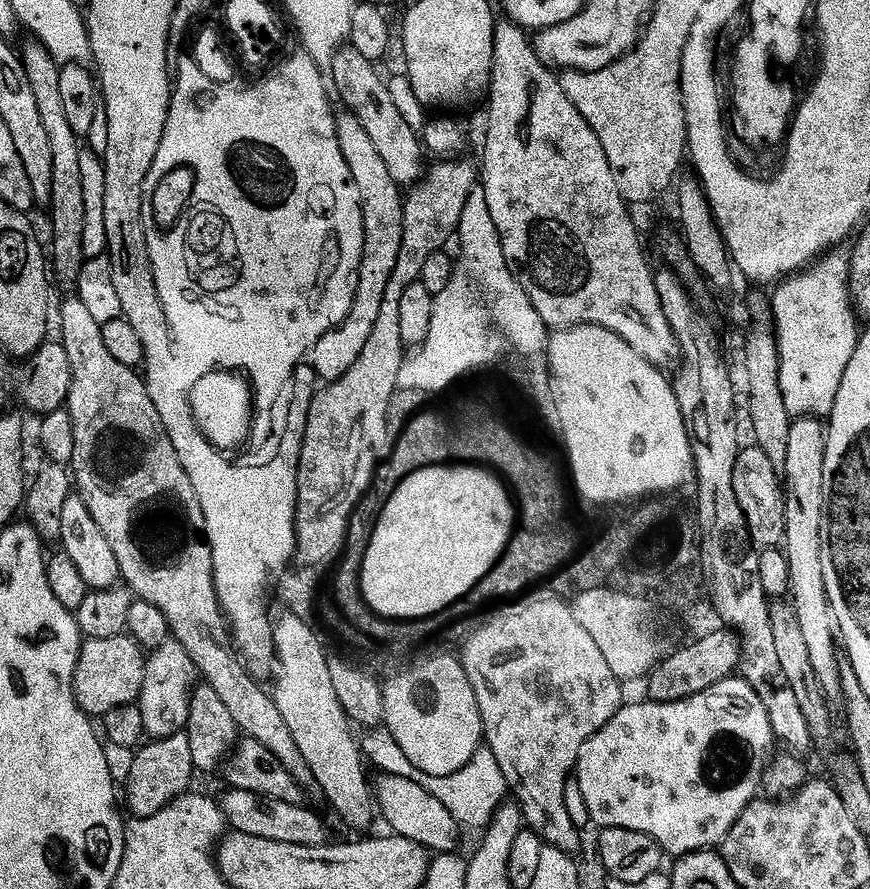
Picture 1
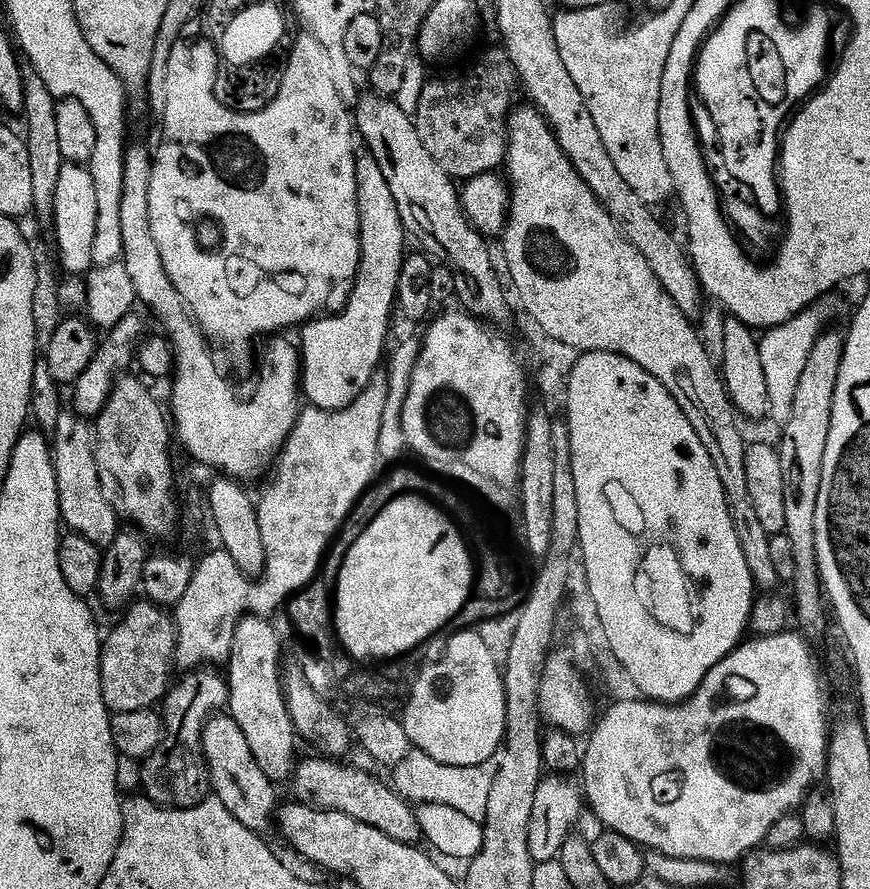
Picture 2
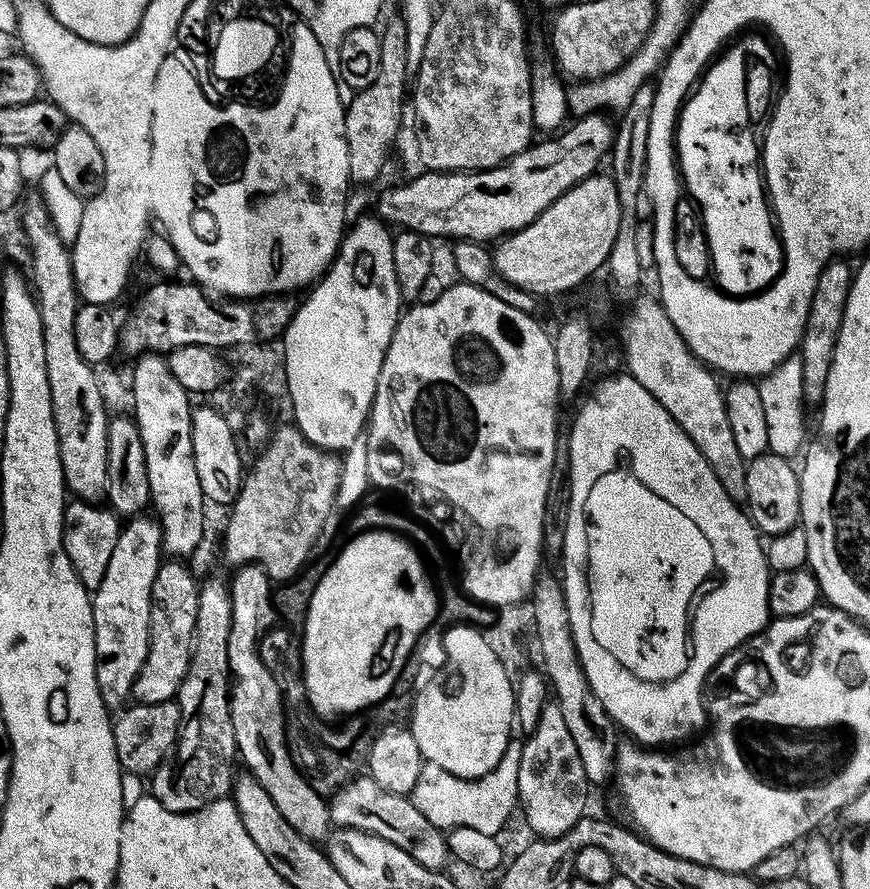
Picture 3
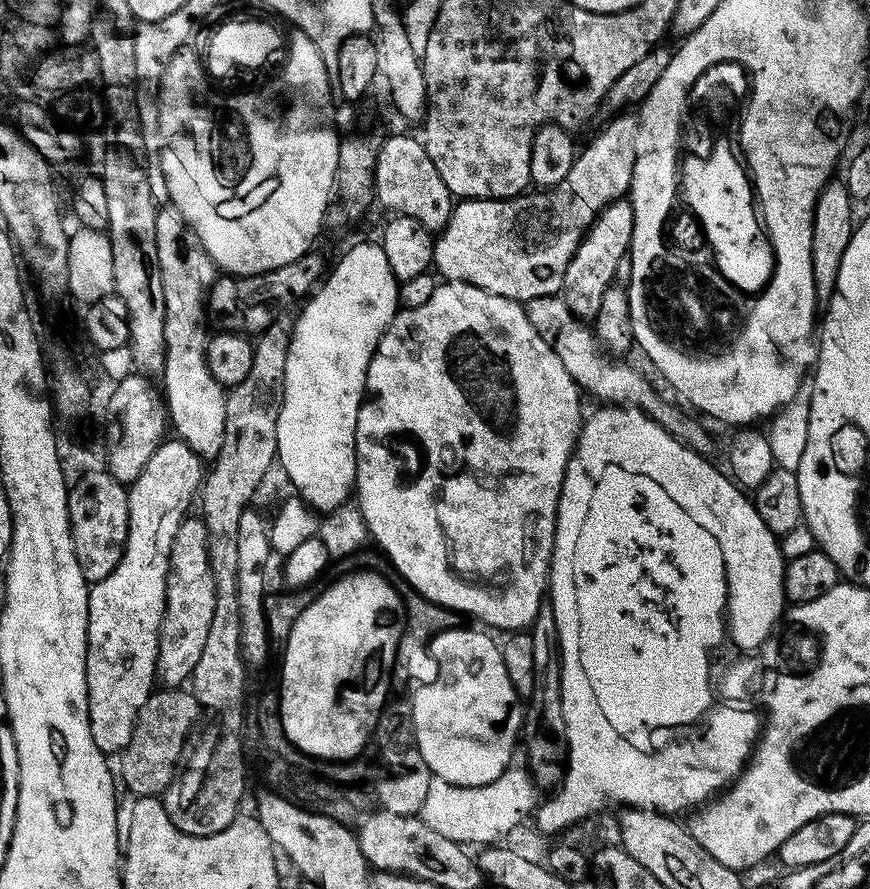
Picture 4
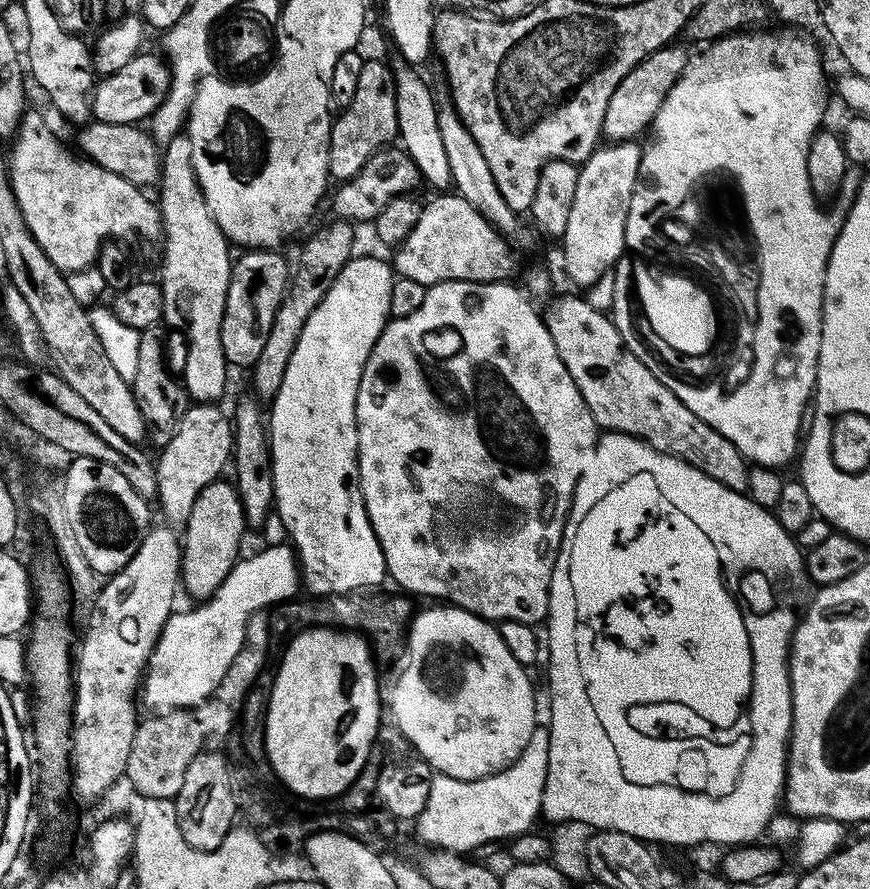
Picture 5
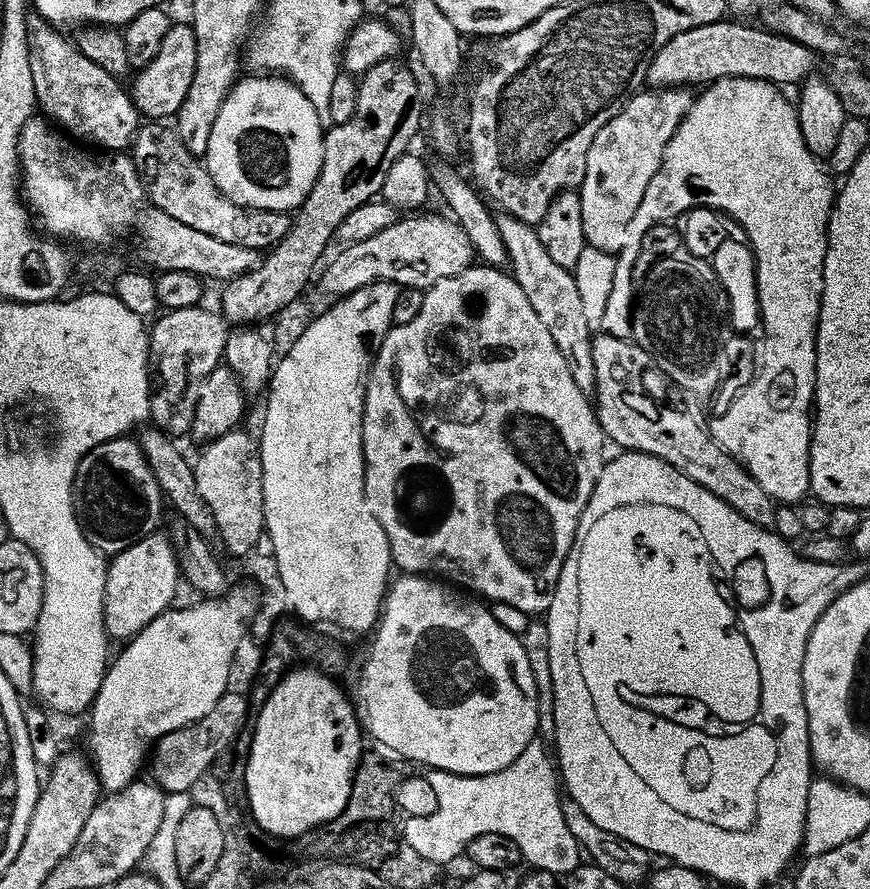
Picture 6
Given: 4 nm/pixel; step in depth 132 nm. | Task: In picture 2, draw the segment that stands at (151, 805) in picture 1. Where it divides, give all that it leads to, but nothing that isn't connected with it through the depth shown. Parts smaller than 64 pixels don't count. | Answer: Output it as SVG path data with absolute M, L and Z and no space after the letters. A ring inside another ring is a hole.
M201 666L185 671L180 681L169 687L163 707L177 708L180 711L180 725L167 742L155 748L144 757L140 766L140 788L147 799L155 804L170 808L189 808L205 799L209 791L208 767L202 754L202 730L209 716L223 709L228 702L228 682L223 675L215 672L215 667Z

